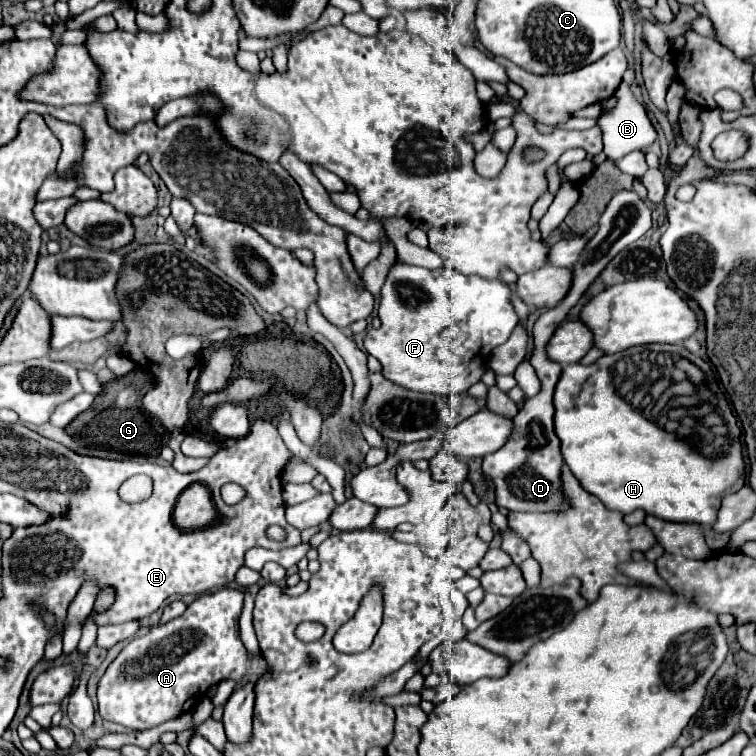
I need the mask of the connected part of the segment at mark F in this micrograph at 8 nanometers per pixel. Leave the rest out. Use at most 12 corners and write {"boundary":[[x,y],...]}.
{"boundary":[[397,262],[365,348],[399,386],[467,392],[519,324],[499,280]]}

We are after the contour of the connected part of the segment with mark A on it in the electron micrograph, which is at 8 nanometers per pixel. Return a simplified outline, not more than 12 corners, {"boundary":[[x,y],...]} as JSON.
{"boundary":[[245,592],[201,594],[131,640],[99,714],[149,730],[221,680],[265,674],[239,636]]}

